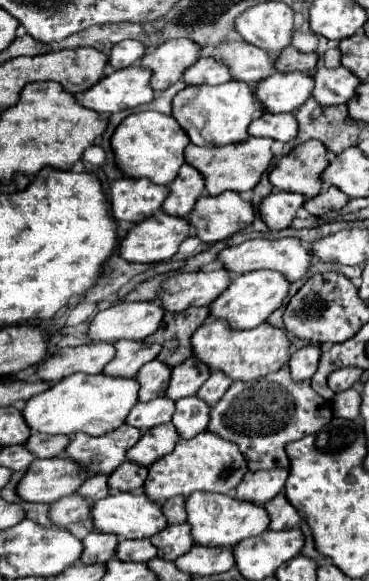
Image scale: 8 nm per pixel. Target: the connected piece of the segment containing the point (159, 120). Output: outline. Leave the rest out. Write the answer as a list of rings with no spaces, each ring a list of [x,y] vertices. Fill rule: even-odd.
[[[140,111],[128,115],[112,135],[118,169],[126,177],[146,177],[152,183],[168,185],[176,179],[178,169],[184,165],[184,147],[190,143],[188,135],[172,115],[158,111]]]

